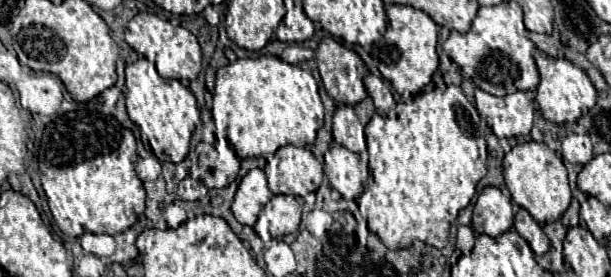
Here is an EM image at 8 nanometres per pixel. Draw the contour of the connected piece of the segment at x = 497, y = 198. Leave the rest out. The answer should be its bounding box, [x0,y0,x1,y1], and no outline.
[473,187,513,237]

